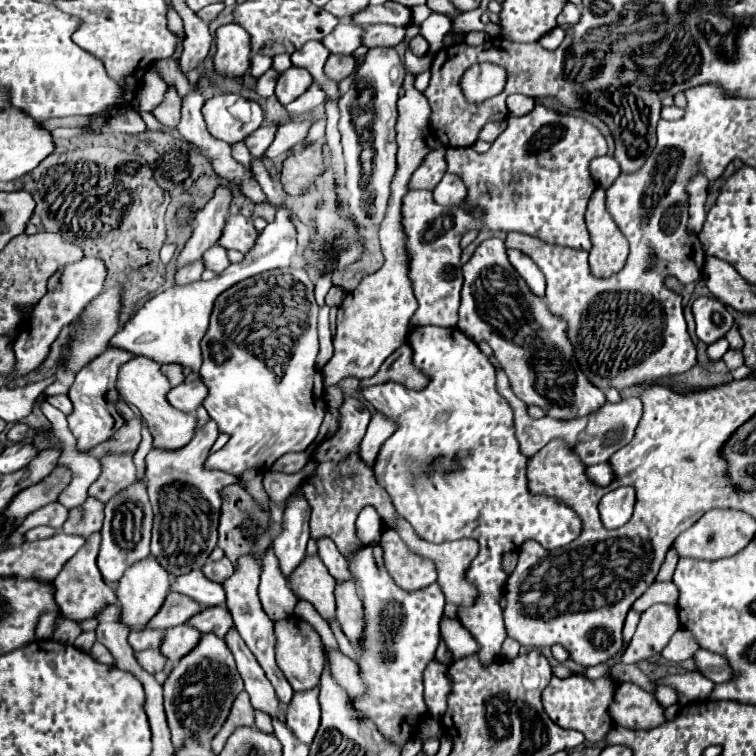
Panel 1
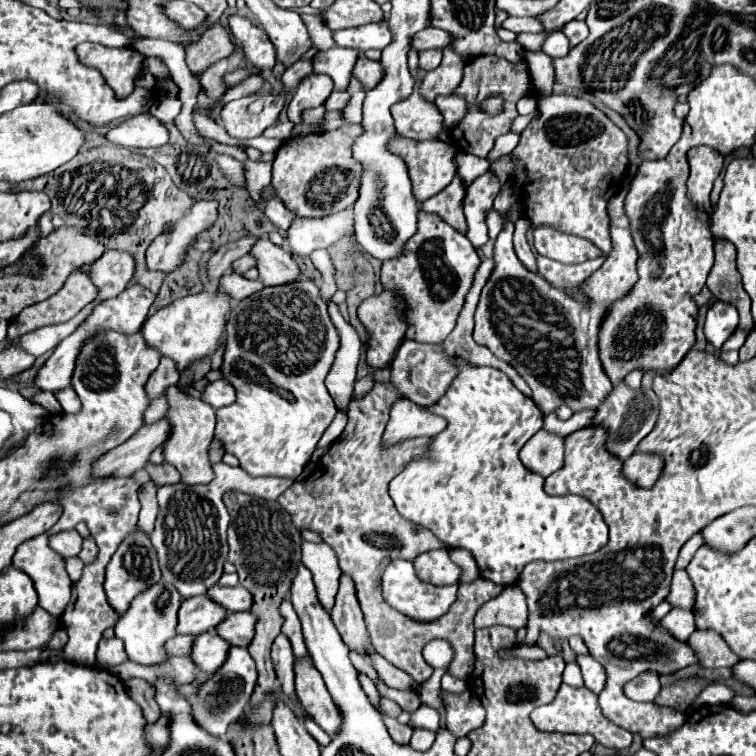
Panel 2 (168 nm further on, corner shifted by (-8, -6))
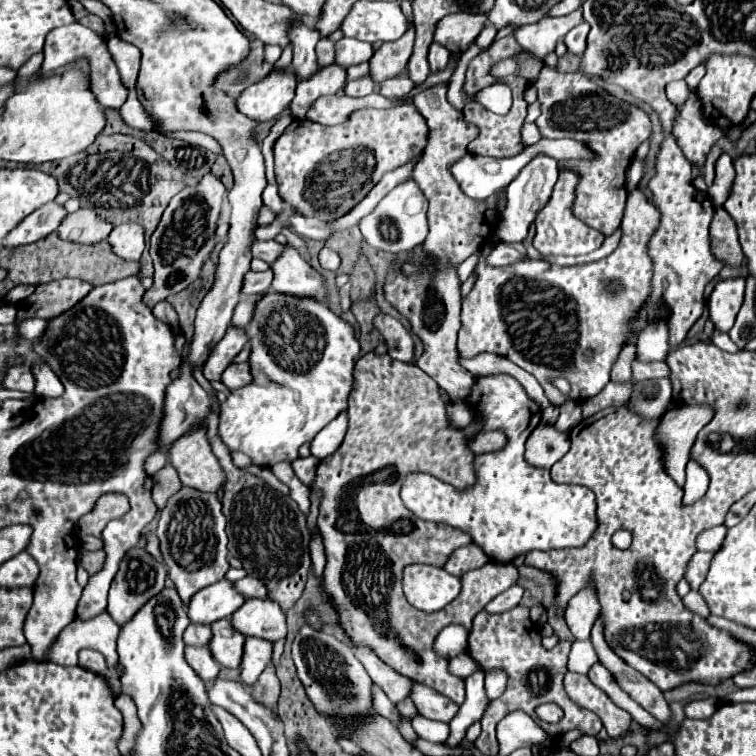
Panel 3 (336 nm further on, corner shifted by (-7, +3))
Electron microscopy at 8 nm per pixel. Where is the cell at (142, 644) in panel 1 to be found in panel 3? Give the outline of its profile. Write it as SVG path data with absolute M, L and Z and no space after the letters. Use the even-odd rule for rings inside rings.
M189 625L185 629L185 635L183 635L183 641L185 645L209 645L211 641L211 627L209 625Z

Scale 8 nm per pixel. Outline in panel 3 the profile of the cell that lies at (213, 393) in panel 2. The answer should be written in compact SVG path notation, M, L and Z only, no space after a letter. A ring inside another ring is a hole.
M231 363L231 365L225 369L221 381L223 381L231 391L235 391L235 389L239 389L239 387L245 387L247 383L253 381L251 365L249 365L249 363Z

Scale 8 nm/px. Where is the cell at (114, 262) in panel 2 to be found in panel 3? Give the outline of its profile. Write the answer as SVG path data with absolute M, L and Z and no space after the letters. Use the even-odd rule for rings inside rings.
M123 223L113 227L107 241L115 245L115 253L127 261L137 261L145 249L145 237L143 227L137 223Z

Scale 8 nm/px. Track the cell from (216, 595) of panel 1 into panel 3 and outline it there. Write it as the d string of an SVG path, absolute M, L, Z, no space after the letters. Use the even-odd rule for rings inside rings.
M245 577L235 583L235 587L245 595L245 597L267 597L267 587L261 579L257 577Z

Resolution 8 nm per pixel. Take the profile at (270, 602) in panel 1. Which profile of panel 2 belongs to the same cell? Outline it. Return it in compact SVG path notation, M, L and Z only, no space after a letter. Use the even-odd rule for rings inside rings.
M288 598L282 600L280 604L280 616L282 616L282 632L288 636L288 640L292 642L292 648L294 648L294 656L296 658L302 658L306 656L306 646L304 646L304 636L302 636L302 626L300 626L300 620L298 620L298 614L292 606L292 602Z

